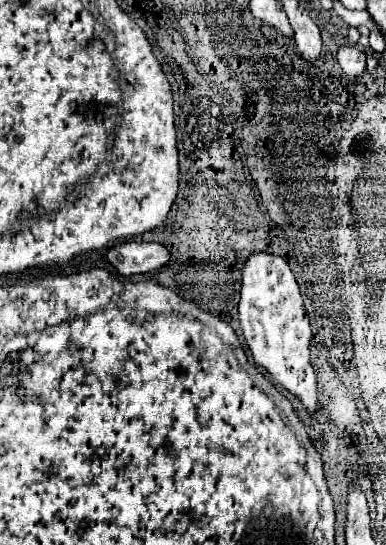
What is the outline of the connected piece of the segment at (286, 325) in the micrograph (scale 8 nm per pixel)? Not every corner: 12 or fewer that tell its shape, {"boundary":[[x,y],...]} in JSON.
{"boundary":[[247,257],[240,327],[309,413],[313,333],[285,257]]}

